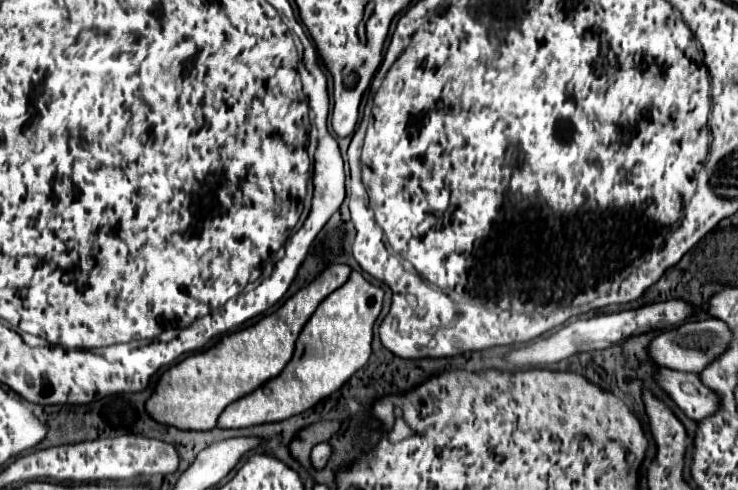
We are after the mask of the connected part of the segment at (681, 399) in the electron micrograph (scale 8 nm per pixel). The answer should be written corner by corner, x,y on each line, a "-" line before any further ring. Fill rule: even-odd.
662,367
658,369
656,379
658,385
690,419
702,421
718,411
720,397
702,383
698,373
682,373

